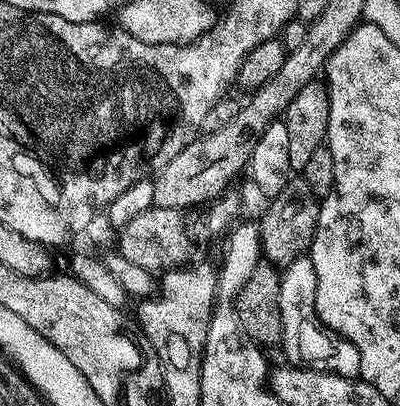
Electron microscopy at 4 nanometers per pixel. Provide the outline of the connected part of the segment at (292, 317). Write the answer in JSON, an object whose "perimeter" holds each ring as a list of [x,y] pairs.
{"perimeter":[[[308,255],[296,257],[290,265],[280,270],[281,290],[279,291],[279,311],[283,319],[281,345],[285,349],[284,360],[293,367],[314,369],[320,373],[337,373],[341,377],[356,378],[361,372],[359,351],[345,337],[330,333],[321,324],[315,311],[315,263]]]}

